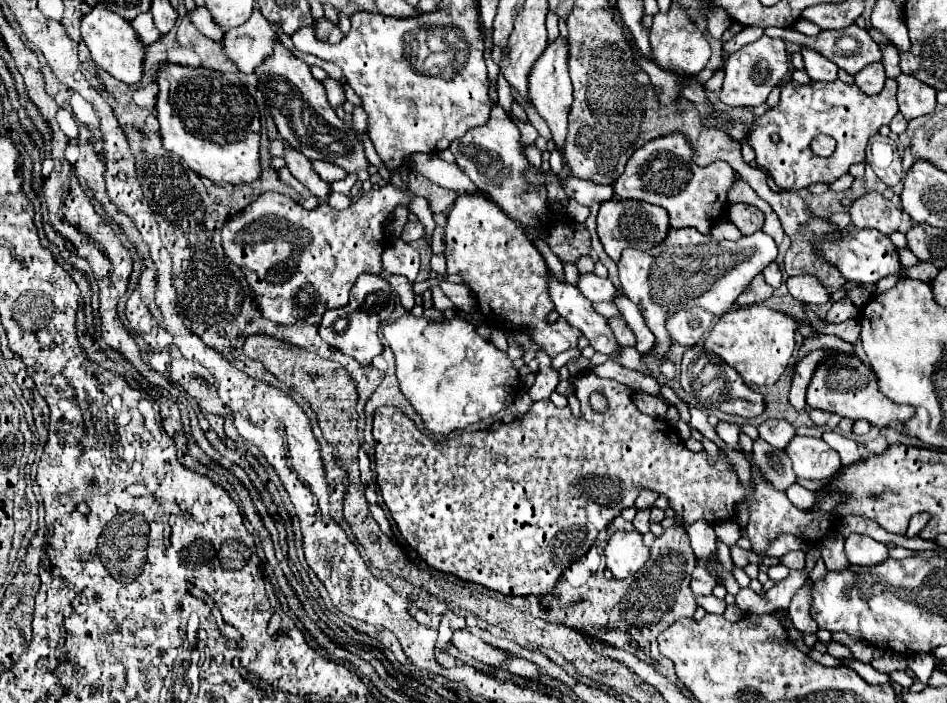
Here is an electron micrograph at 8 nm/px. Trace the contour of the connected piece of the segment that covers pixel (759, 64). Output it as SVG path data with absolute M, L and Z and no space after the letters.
M763 35L755 43L741 47L737 53L725 59L725 81L723 81L719 99L729 107L757 107L767 99L771 89L781 83L787 71L789 71L789 65L787 65L785 43L781 39Z

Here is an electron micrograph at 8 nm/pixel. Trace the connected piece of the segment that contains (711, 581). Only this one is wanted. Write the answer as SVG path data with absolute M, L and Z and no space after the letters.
M697 565L691 577L691 589L695 595L711 595L713 587L717 585L715 577L705 569L705 565Z

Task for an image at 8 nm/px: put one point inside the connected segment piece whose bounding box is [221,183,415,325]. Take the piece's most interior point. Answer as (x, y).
(300, 263)

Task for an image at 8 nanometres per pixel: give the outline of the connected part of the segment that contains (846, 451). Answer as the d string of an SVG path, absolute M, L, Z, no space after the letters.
M827 431L823 435L823 439L833 445L833 449L841 455L841 461L843 461L843 467L851 467L851 465L857 465L863 457L861 457L861 451L859 451L859 445L849 439L847 435L843 433L835 433L835 431Z

